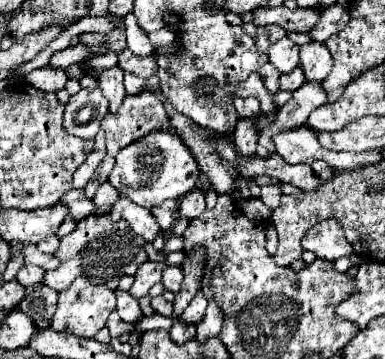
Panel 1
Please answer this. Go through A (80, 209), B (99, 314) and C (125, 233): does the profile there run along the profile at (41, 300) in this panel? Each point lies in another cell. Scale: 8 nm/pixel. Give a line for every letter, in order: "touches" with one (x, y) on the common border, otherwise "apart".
A: apart
B: touches (55, 309)
C: touches (49, 287)

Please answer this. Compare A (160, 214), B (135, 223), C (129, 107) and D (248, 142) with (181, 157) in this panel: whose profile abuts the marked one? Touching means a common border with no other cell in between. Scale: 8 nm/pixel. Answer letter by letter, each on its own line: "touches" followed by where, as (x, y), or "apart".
A: touches (163, 202)
B: touches (134, 202)
C: touches (140, 138)
D: apart

